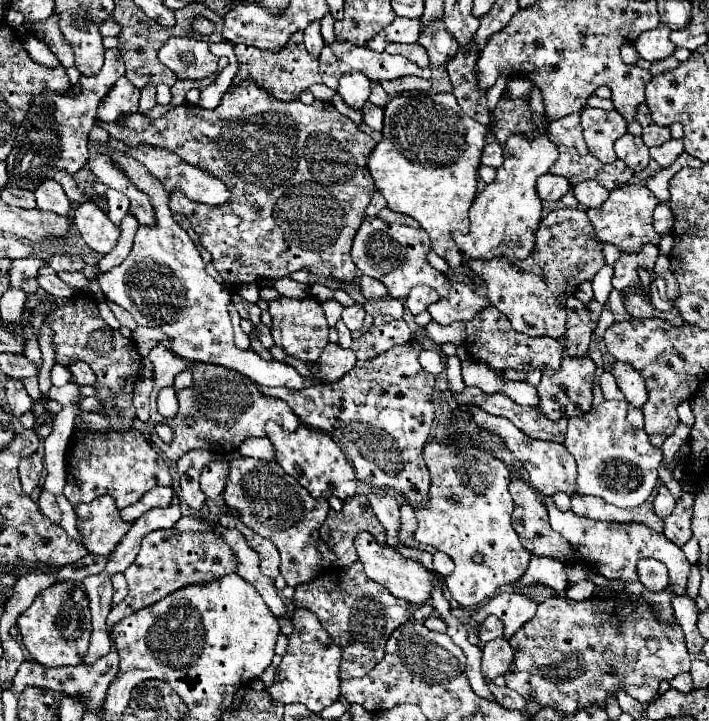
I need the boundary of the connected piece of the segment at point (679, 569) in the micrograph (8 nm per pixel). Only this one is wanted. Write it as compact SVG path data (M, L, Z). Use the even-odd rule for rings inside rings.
M545 498L545 506L549 510L549 520L551 520L551 528L555 532L559 532L585 560L585 566L591 564L601 576L605 576L607 580L623 580L625 582L625 592L635 596L635 598L643 598L649 600L655 606L655 614L659 616L661 624L673 624L673 608L671 608L671 596L673 594L685 594L685 584L687 584L687 576L689 576L689 568L691 564L687 562L685 554L681 552L679 546L675 546L671 540L667 540L663 534L651 530L645 524L619 524L619 522L599 522L599 520L591 520L587 516L575 516L573 510L561 512L551 498ZM641 558L655 558L659 562L663 562L669 570L669 584L665 590L661 592L649 592L643 590L643 586L639 586L639 578L633 574L633 566L637 566L637 562Z

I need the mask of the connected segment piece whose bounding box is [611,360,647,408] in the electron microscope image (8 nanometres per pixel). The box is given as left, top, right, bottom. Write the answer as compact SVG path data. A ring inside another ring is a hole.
M613 362L611 364L611 374L617 380L617 386L625 394L625 400L637 408L641 408L647 402L647 390L645 390L645 380L643 376L625 362Z

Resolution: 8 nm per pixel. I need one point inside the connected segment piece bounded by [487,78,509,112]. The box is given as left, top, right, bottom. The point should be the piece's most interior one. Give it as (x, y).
(496, 92)

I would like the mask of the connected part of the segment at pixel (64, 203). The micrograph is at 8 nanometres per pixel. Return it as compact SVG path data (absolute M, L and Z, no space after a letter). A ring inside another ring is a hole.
M45 180L37 190L35 190L35 198L37 198L37 208L39 210L47 210L59 216L67 216L71 210L71 202L65 196L63 188L55 182L55 180Z

